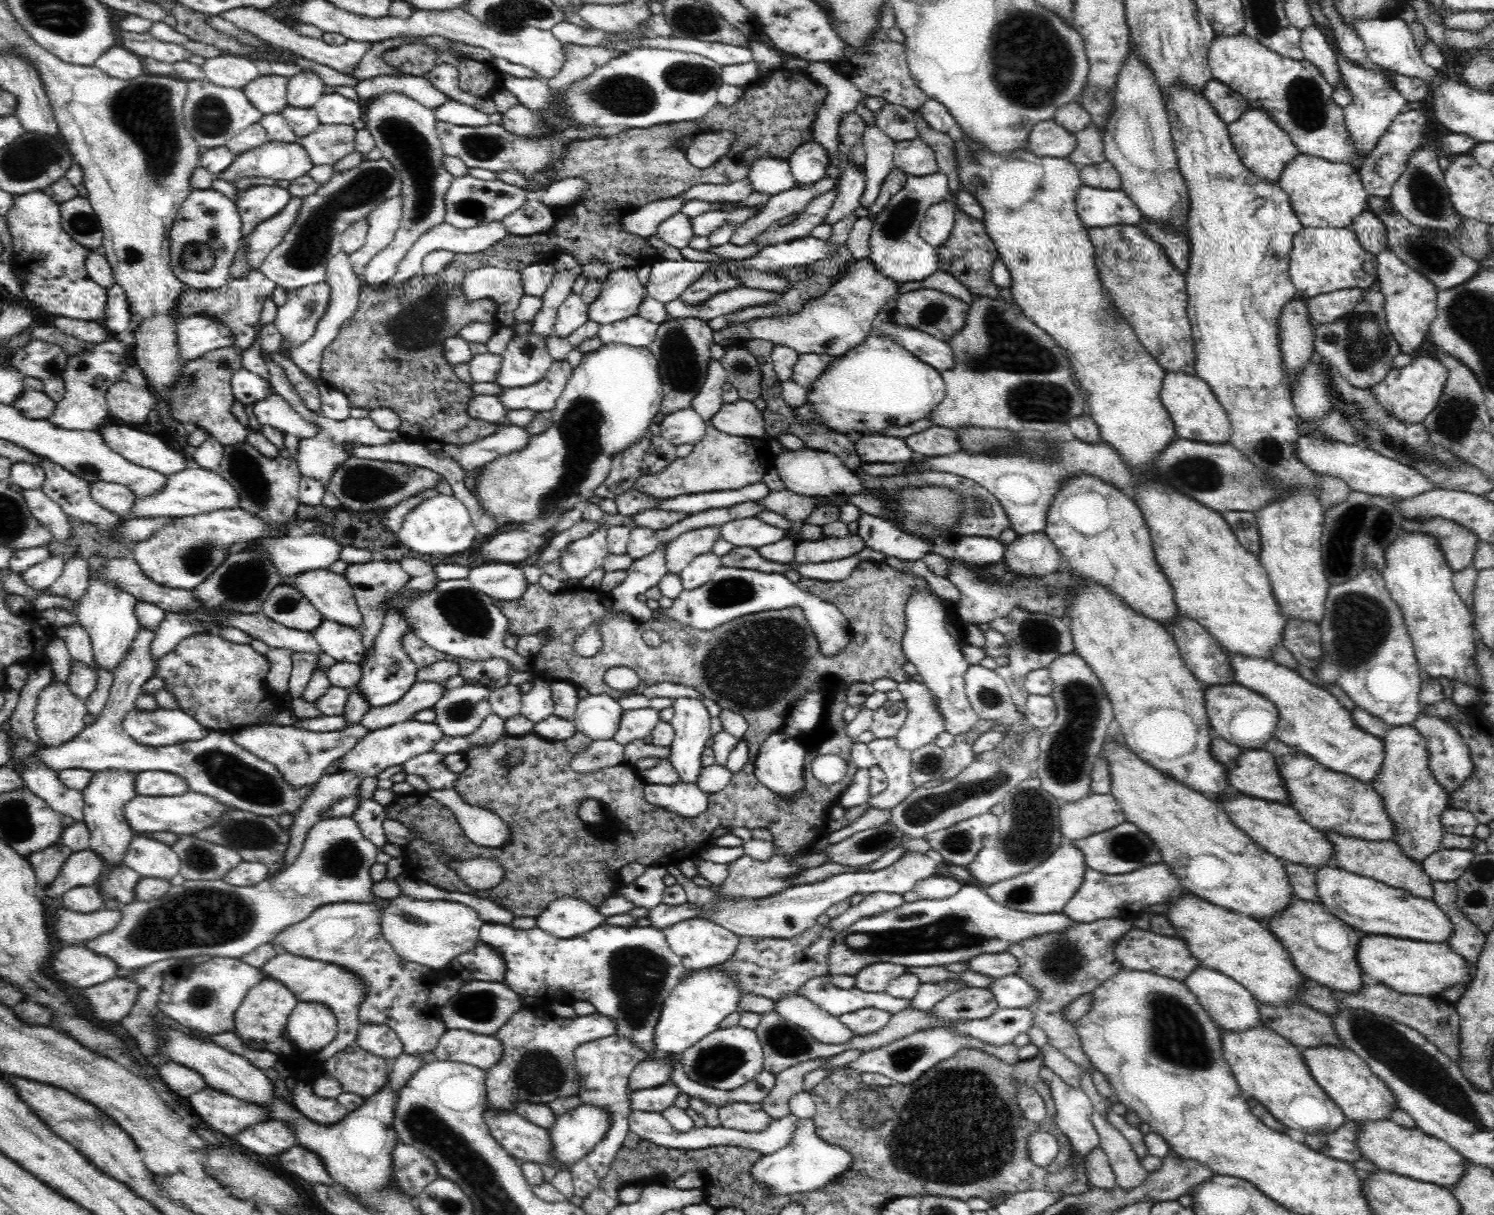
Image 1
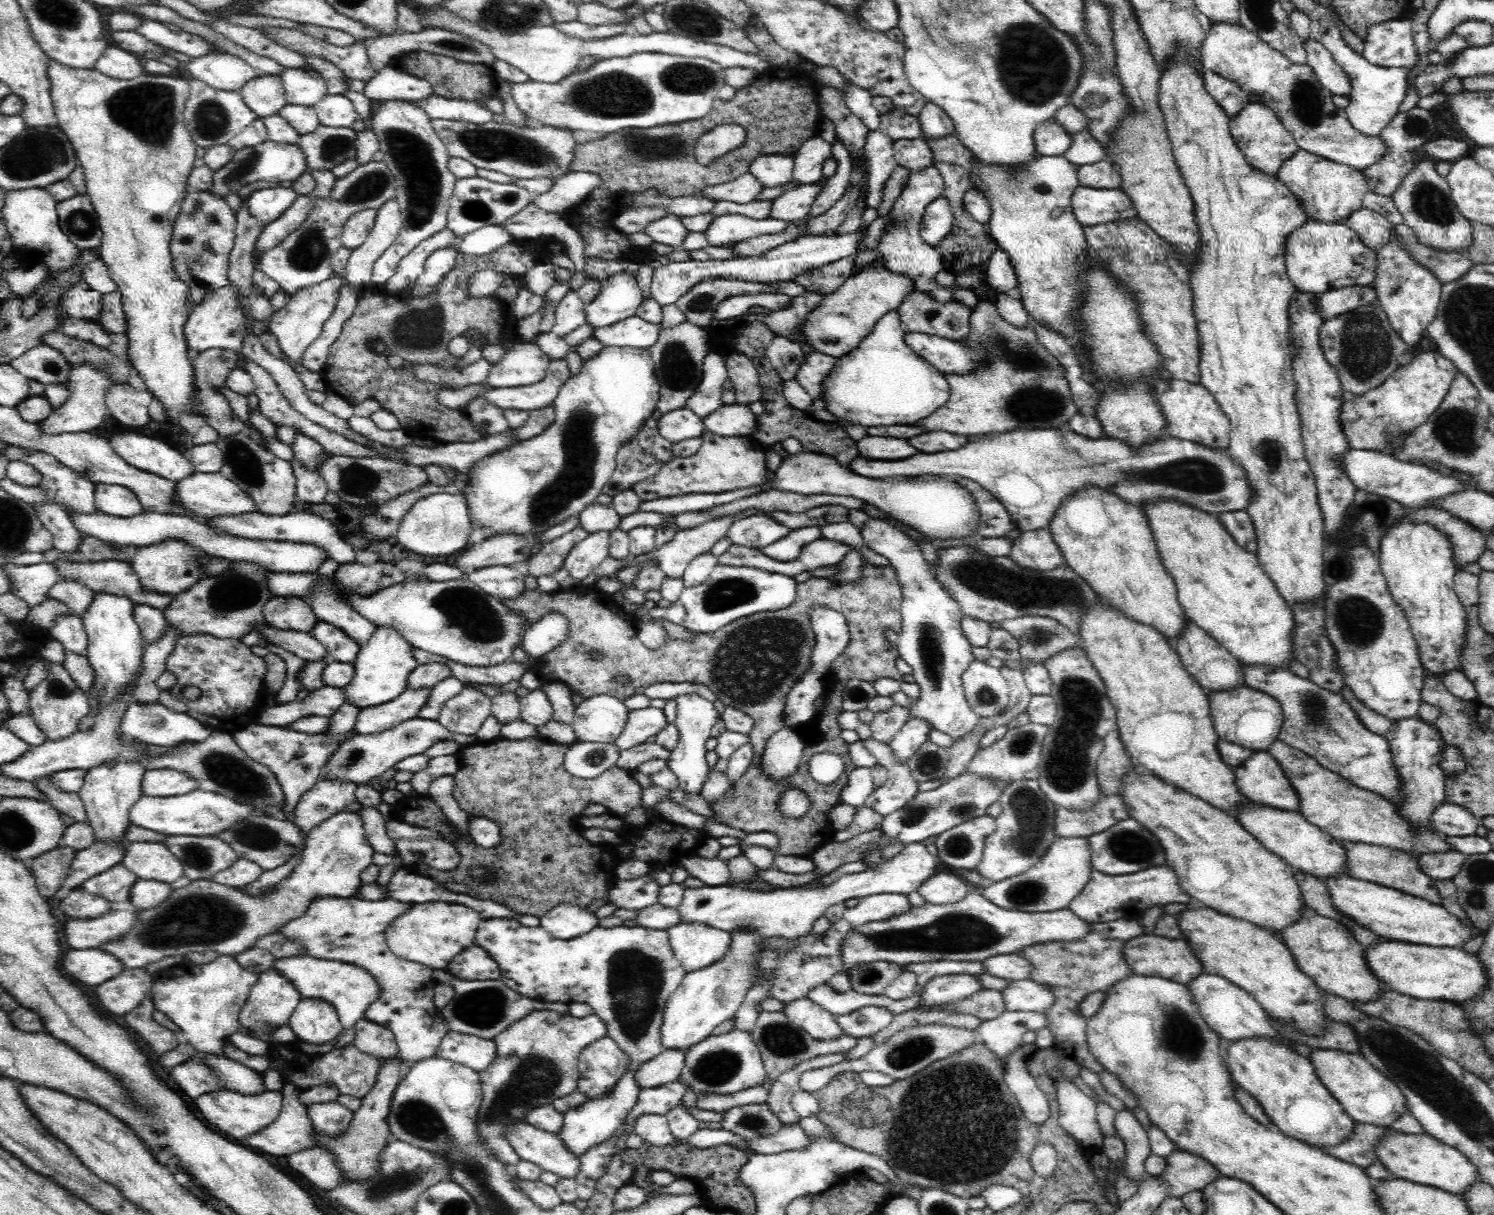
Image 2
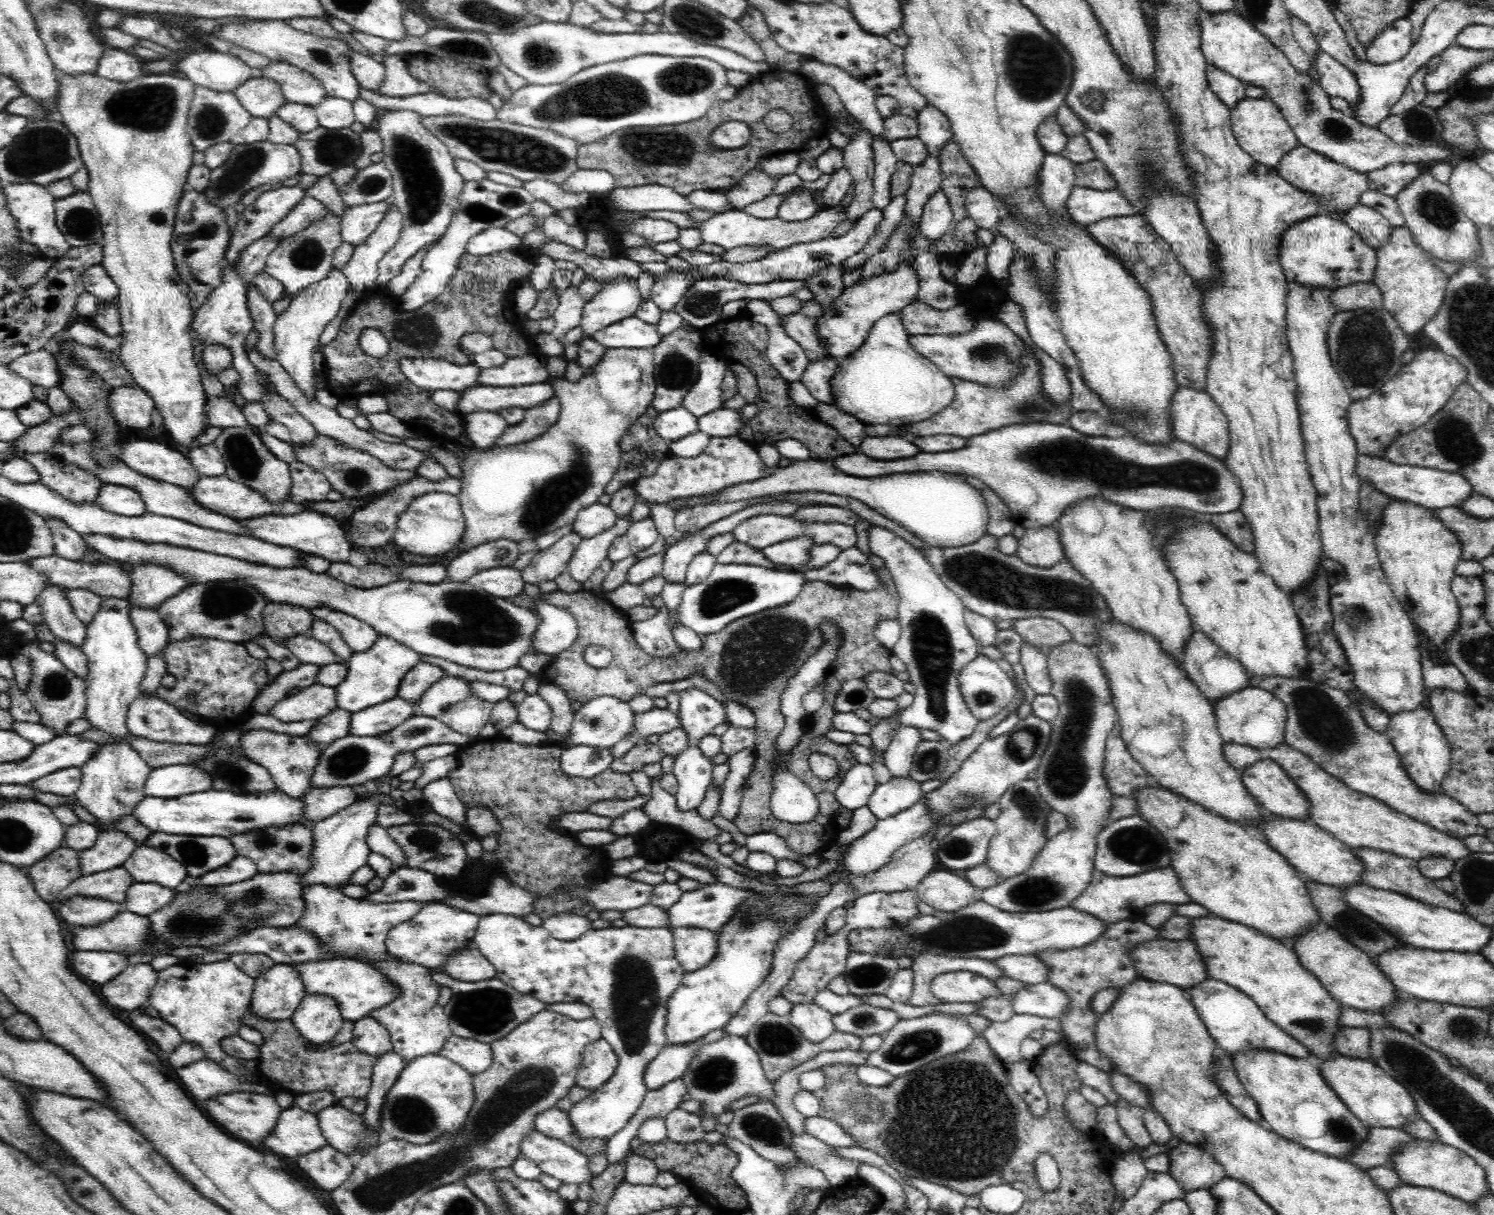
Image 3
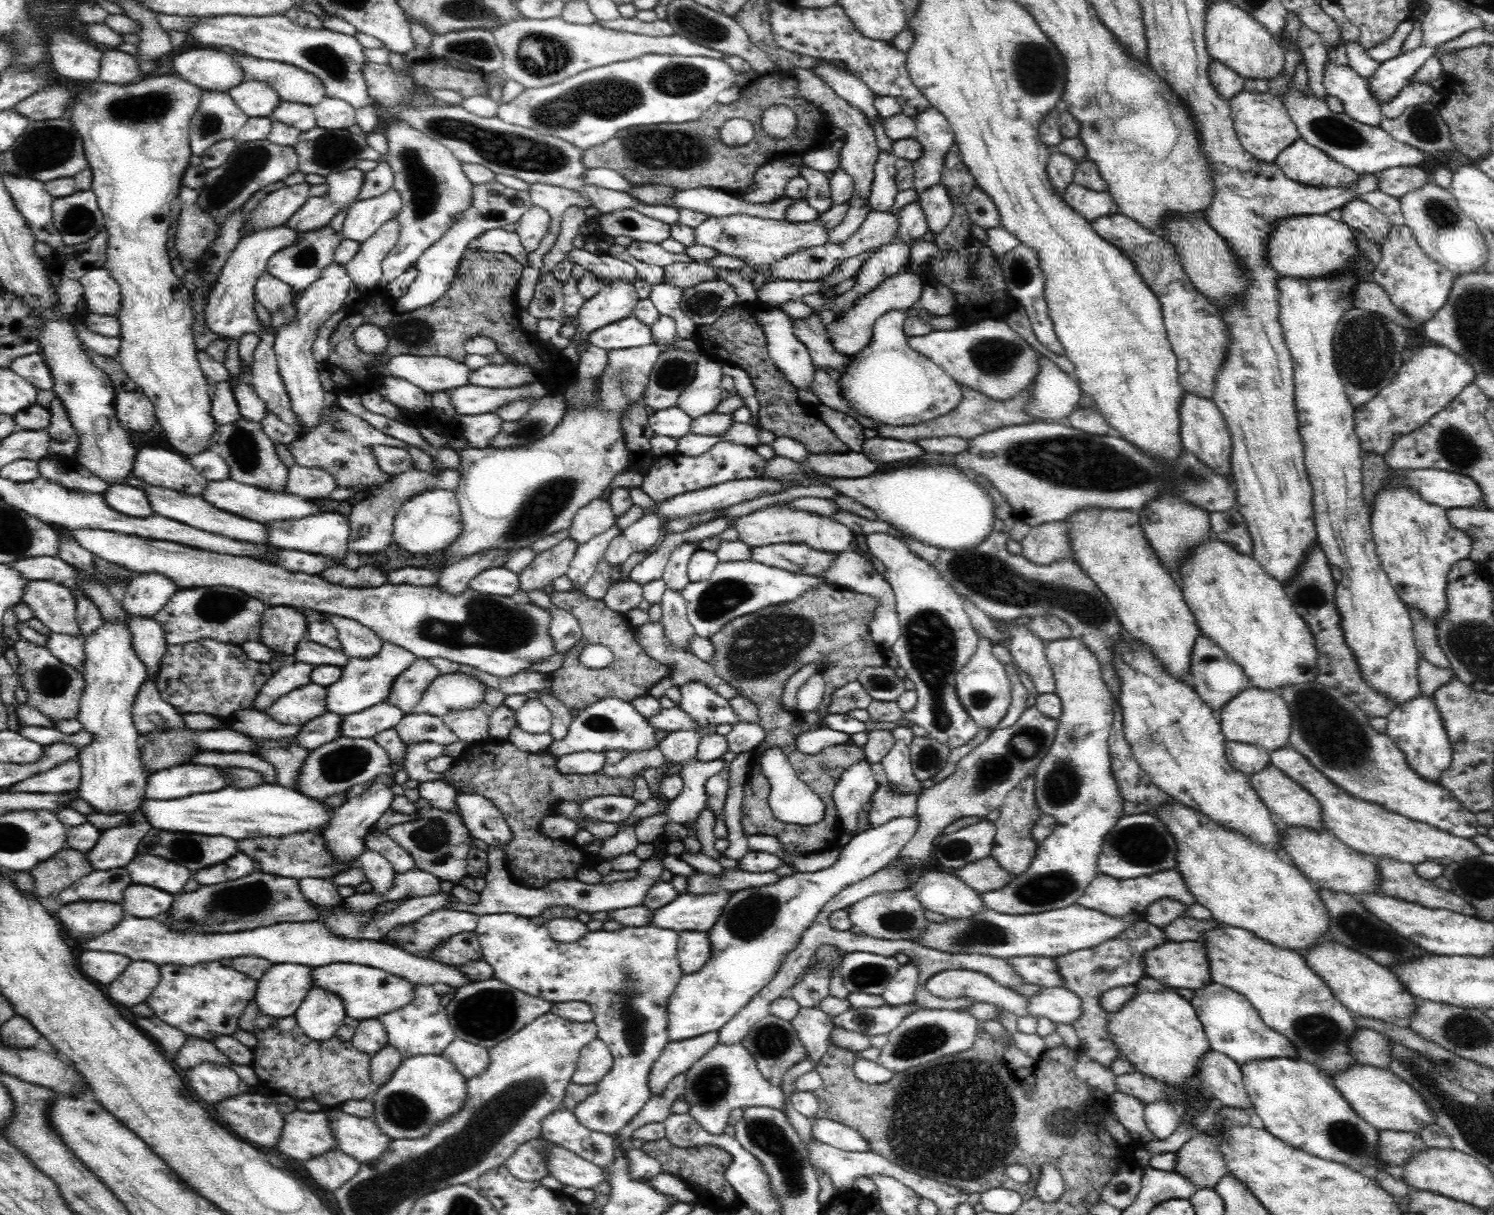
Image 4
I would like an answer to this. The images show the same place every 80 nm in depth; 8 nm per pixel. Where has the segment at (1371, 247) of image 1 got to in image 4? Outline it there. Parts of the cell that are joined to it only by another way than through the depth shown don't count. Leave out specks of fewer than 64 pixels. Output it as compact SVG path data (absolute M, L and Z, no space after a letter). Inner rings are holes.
M1361 198L1354 199L1341 209L1343 221L1350 228L1362 231L1368 238L1381 244L1392 224L1382 212Z

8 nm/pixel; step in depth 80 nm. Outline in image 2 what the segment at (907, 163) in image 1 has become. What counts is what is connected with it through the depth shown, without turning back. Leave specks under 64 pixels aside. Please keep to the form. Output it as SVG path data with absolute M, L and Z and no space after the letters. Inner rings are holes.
M922 137L913 140L896 140L893 142L894 156L897 164L916 171L933 164L933 154L927 140Z

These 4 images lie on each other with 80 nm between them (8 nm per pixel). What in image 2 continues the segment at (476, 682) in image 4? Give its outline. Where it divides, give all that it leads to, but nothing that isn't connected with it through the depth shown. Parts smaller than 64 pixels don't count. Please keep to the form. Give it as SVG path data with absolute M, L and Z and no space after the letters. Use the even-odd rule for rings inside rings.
M454 676L440 680L430 688L426 704L419 710L417 717L438 720L441 708L447 703L447 700L459 695L464 687L466 684Z

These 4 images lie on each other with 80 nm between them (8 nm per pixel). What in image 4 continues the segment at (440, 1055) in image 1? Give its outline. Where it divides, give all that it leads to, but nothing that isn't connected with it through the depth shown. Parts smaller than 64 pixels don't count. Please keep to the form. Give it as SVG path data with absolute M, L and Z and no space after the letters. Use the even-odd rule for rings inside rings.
M455 1038L441 1055L458 1069L466 1081L484 1072L488 1066L487 1048L470 1044L459 1038Z

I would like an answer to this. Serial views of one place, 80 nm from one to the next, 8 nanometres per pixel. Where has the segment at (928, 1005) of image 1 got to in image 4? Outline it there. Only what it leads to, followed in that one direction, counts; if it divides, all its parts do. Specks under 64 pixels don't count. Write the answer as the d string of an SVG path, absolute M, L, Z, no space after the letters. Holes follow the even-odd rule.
M944 970L930 976L924 987L932 996L950 1000L967 996L978 1003L995 1004L1016 1017L1029 1017L1029 999L1016 991L1000 986L987 974L972 970Z

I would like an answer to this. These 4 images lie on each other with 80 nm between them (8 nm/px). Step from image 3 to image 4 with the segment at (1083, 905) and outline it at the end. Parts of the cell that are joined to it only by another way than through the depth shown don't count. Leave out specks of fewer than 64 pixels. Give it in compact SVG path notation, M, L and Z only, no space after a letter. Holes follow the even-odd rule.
M1168 870L1130 880L1112 878L1112 876L1098 872L1084 895L1080 896L1077 904L1110 916L1124 916L1128 912L1144 912L1154 900L1163 897L1176 899L1187 906L1196 903L1196 898L1188 891L1188 885L1184 883L1183 876L1178 871Z

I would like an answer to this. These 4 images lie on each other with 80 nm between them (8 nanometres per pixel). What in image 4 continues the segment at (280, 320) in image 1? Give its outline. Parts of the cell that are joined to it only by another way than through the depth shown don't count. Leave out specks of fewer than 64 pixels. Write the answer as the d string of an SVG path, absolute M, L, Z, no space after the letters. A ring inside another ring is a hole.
M336 261L330 262L320 278L313 282L305 291L297 295L296 308L298 309L298 319L296 322L277 329L274 351L276 352L277 368L279 376L286 388L289 396L292 412L297 417L300 426L300 434L304 436L310 431L315 431L316 427L322 424L322 416L327 416L324 393L321 382L319 381L319 371L317 370L316 360L312 357L312 344L316 336L316 328L320 322L326 322L326 318L343 306L344 298L350 292L353 281L346 270L345 265L338 264Z

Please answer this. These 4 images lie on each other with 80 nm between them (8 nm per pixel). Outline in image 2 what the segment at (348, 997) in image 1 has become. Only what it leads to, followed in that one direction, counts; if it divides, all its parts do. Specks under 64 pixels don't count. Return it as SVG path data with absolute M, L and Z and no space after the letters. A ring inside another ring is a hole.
M309 955L296 956L290 959L275 960L274 969L283 972L283 975L296 985L301 998L323 998L332 1003L343 1028L339 1034L337 1046L353 1042L354 1026L364 1016L368 1005L376 1002L381 995L380 985L370 972L359 965L343 961L316 959Z

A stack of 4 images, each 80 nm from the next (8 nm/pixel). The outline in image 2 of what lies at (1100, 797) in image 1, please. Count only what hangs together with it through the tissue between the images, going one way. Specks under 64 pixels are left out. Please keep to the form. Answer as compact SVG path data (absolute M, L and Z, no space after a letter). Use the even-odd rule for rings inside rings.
M1104 795L1089 811L1057 807L1053 822L1054 835L1058 839L1090 837L1108 830L1127 817L1130 817L1130 814L1121 795Z

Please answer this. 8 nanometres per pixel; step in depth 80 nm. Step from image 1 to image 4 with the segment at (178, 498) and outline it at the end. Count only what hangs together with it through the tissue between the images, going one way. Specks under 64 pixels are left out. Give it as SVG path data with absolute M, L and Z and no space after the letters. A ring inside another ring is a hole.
M224 480L224 482L209 481L202 496L204 500L207 500L212 506L220 510L264 524L300 520L307 516L316 516L324 512L323 508L320 508L314 500L304 498L303 496L290 494L285 491L270 491L257 488L235 482L234 480Z

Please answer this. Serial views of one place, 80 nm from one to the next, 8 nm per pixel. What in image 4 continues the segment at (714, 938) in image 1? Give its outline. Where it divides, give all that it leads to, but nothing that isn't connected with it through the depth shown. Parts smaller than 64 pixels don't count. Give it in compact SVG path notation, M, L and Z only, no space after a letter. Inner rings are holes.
M680 932L678 947L677 960L686 975L698 972L711 956L708 933L705 932Z

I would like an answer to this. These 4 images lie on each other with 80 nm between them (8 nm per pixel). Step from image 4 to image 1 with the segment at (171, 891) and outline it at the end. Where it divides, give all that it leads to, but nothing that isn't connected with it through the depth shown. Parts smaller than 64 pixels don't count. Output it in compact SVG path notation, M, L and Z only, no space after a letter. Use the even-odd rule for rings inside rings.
M133 836L122 862L128 868L135 870L141 878L156 878L169 882L180 873L182 866L180 859L170 846L144 836Z

